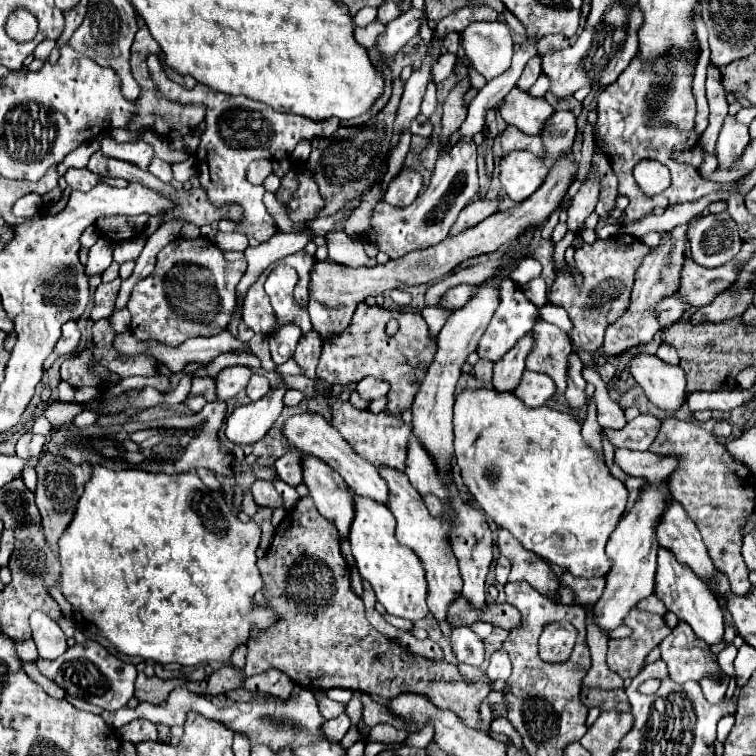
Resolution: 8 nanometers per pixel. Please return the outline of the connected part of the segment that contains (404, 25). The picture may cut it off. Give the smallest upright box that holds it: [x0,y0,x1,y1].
[377,7,427,55]

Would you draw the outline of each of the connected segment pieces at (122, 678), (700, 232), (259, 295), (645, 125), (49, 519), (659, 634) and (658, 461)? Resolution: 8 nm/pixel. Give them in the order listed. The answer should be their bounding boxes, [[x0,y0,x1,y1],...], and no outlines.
[[35,641,137,711],[689,215,743,267],[243,269,277,335],[595,39,711,221],[35,455,91,553],[607,607,671,673],[615,449,677,483]]

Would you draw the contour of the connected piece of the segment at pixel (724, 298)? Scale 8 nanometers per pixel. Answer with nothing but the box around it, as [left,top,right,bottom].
[691,287,755,323]

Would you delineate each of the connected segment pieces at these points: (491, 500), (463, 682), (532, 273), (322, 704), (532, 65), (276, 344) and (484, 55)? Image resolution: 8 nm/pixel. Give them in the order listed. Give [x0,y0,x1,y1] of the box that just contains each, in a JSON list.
[[453,389,629,579],[245,497,493,729],[509,257,541,287],[315,693,345,719],[517,55,541,91],[271,325,301,359],[463,23,513,81]]

